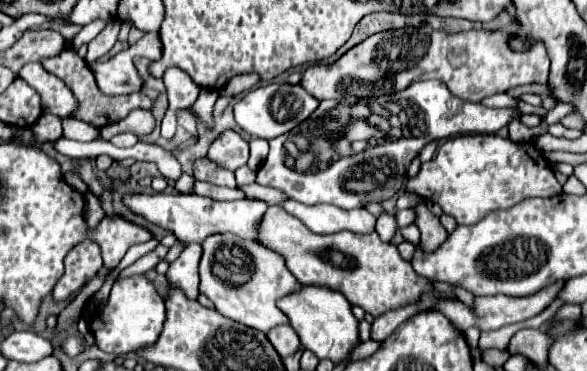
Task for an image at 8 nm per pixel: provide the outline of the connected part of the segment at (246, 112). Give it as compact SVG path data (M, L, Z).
M269 83L265 87L251 89L241 101L235 103L235 121L243 131L247 131L251 137L261 137L261 139L275 139L283 133L289 133L293 127L303 123L315 109L319 107L319 101L311 97L301 85L279 85L279 83Z

